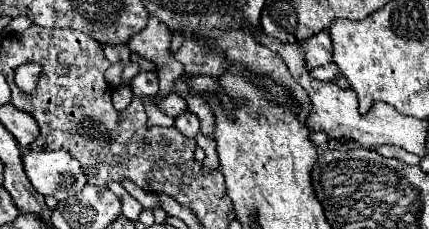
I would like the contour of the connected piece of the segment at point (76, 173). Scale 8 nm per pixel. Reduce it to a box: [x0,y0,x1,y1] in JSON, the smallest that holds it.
[22,151,86,201]

